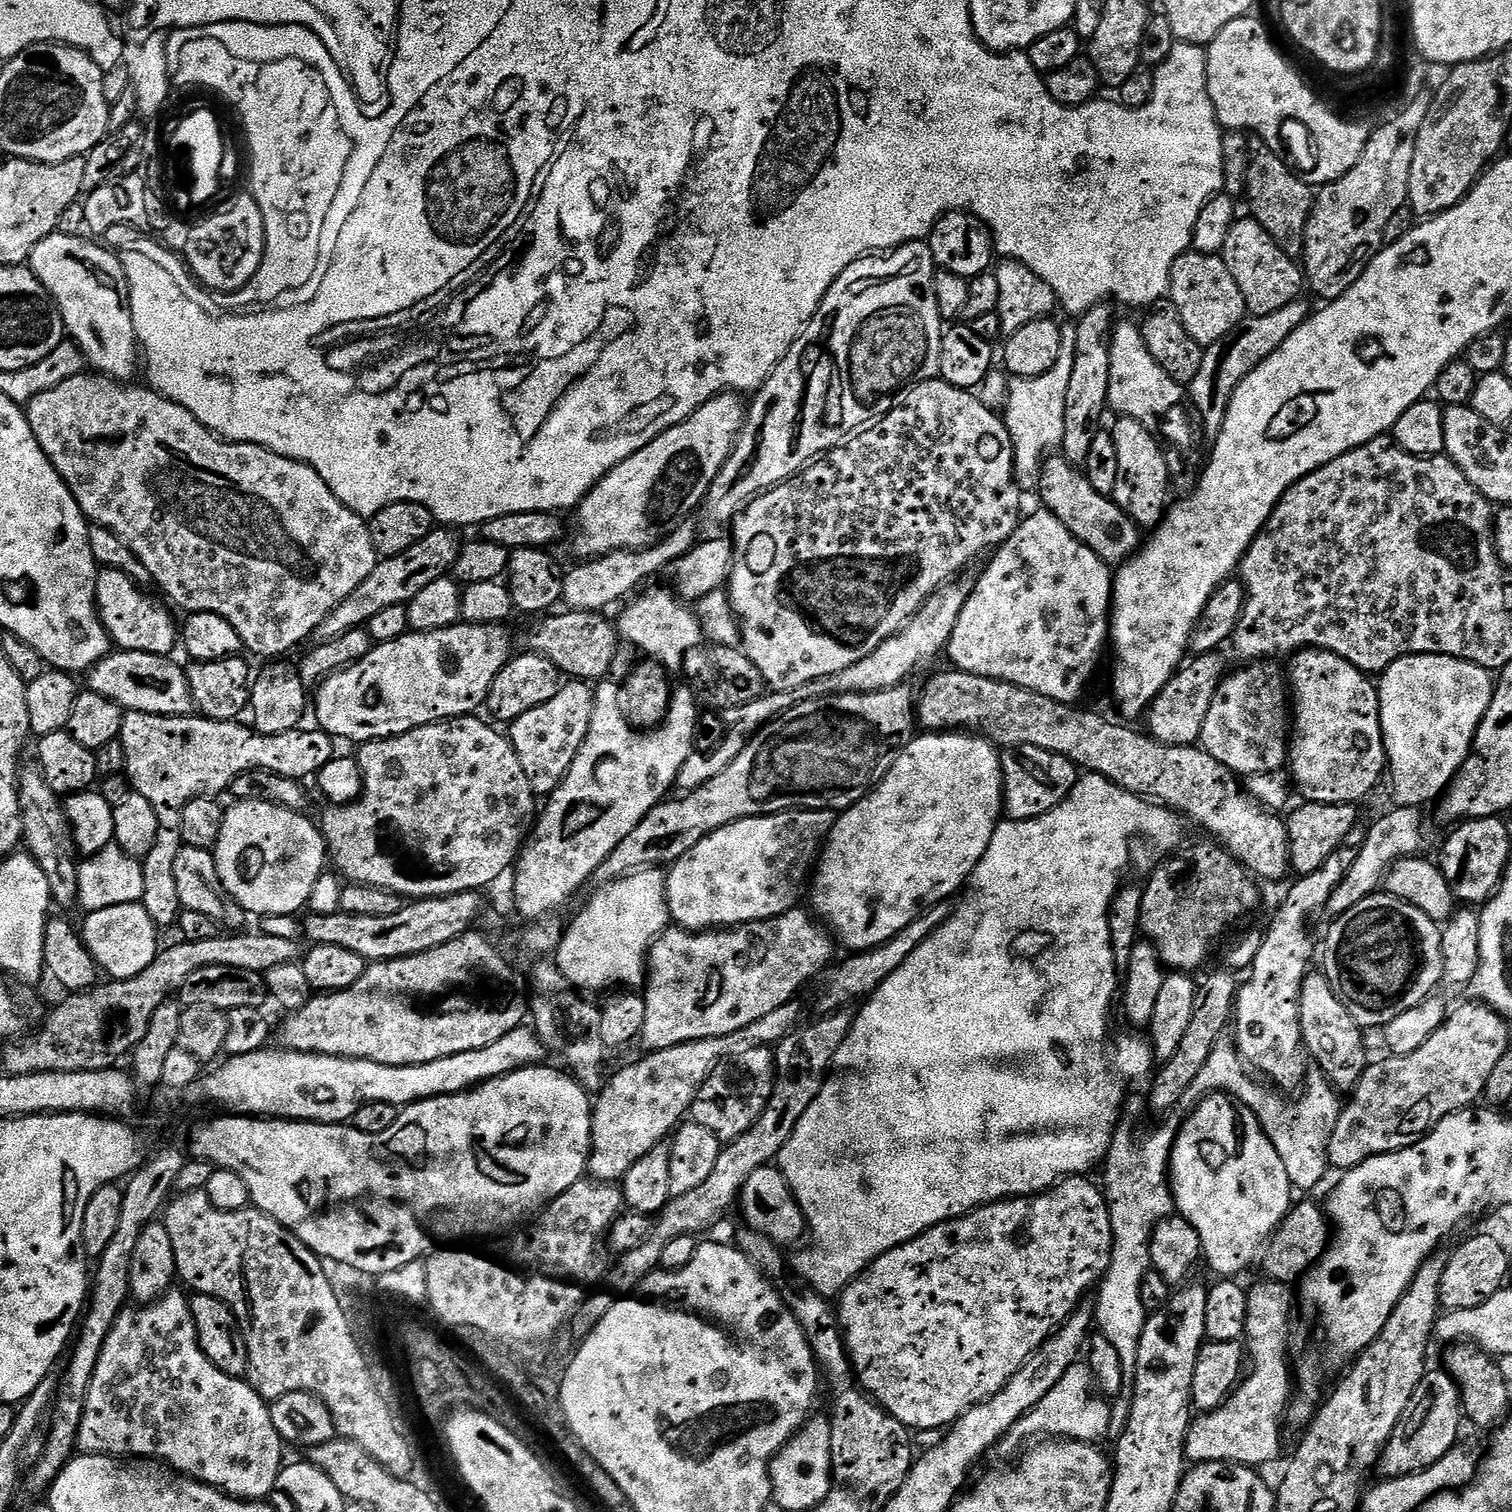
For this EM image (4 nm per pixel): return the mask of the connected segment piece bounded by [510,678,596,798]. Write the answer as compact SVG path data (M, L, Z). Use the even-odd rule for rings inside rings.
M572 678L561 683L558 694L554 694L550 702L542 702L542 706L534 706L534 710L526 710L526 714L511 721L512 745L518 754L518 762L522 762L522 770L526 770L526 778L530 778L530 786L537 797L551 796L557 784L570 770L592 725L595 701L593 685Z

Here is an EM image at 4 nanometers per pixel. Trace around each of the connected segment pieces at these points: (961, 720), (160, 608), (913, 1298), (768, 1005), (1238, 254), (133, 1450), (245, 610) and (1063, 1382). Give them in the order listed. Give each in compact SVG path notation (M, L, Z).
M947 670L932 676L924 693L919 693L916 705L916 718L919 727L928 732L955 732L963 730L968 734L979 734L987 738L997 749L1017 748L1018 746L1038 746L1047 752L1062 754L1077 769L1088 774L1104 776L1114 782L1122 790L1135 796L1143 796L1165 808L1171 808L1183 817L1189 816L1210 832L1231 856L1243 868L1248 869L1253 877L1264 880L1280 880L1289 875L1288 863L1288 825L1280 820L1275 811L1266 810L1264 805L1247 791L1245 785L1218 758L1205 752L1199 746L1170 746L1152 739L1143 731L1135 732L1135 727L1127 723L1115 724L1096 712L1087 712L1084 706L1073 706L1054 702L1054 698L1046 698L1046 694L1038 694L1034 690L1026 690L1022 686L1014 686L1010 682L1002 682L994 678L982 678L978 674Z
M104 568L96 577L96 606L104 628L117 649L171 657L172 651L178 648L178 624L172 621L167 603L159 604L144 591L133 577L122 570Z
M1087 1175L1070 1176L1060 1181L1046 1194L1034 1197L1017 1196L1014 1200L999 1200L993 1204L983 1204L974 1208L966 1216L942 1222L921 1236L915 1236L910 1242L882 1254L878 1259L857 1276L838 1297L838 1315L844 1333L844 1343L848 1346L848 1359L852 1362L852 1371L859 1387L867 1392L884 1411L895 1420L902 1422L905 1428L921 1428L928 1432L931 1428L947 1429L959 1416L966 1414L974 1406L989 1400L1018 1370L1044 1345L1049 1336L1072 1315L1085 1299L1084 1292L1091 1293L1104 1279L1112 1257L1112 1227L1108 1204L1104 1193L1088 1181Z
M797 906L781 916L775 916L769 920L741 924L734 928L689 930L679 926L672 926L661 932L653 940L652 947L646 957L646 983L642 988L642 995L646 1002L646 1018L638 1037L639 1043L644 1043L648 1052L657 1052L658 1050L666 1050L679 1044L685 1044L691 1040L705 1040L706 1038L718 1038L726 1034L734 1034L738 1030L750 1026L750 1022L758 1022L758 1018L763 1018L765 1014L770 1014L774 1010L786 1006L786 1002L797 999L801 995L799 993L800 987L807 980L814 979L816 975L817 979L833 963L832 944L834 945L834 940L830 935L829 929L819 919L814 918L811 911L805 910L803 912L802 909L803 907Z
M1237 219L1226 238L1222 255L1230 274L1234 274L1234 282L1238 282L1238 290L1242 290L1245 309L1253 316L1274 314L1274 310L1282 310L1303 293L1300 291L1305 291L1306 277L1301 265L1286 255L1256 220Z
M173 1290L166 1293L160 1300L155 1300L153 1304L128 1306L118 1314L118 1318L110 1330L110 1338L106 1338L106 1346L102 1346L102 1354L98 1358L98 1366L94 1370L94 1378L84 1403L82 1422L78 1426L76 1447L86 1456L155 1460L167 1464L172 1471L180 1473L181 1476L188 1476L200 1484L208 1484L211 1488L216 1488L224 1495L232 1497L233 1500L263 1501L265 1498L271 1497L274 1486L278 1482L278 1474L285 1463L284 1451L286 1451L286 1445L281 1440L278 1430L274 1430L271 1407L252 1389L247 1379L222 1374L222 1370L218 1370L218 1366L214 1366L214 1362L210 1362L210 1358L206 1358L206 1354L200 1348L198 1342L198 1334L188 1301L187 1295L183 1296L179 1290Z
M103 374L88 375L67 378L61 385L34 397L26 404L28 421L34 430L36 441L56 467L56 473L67 484L85 517L93 525L111 529L140 559L140 566L147 570L149 577L164 587L165 594L169 596L167 599L173 605L176 603L178 607L185 608L185 613L188 614L222 614L222 618L226 618L226 622L230 622L234 630L238 630L240 643L247 651L249 648L256 656L280 658L283 657L280 656L283 652L298 647L307 636L311 637L318 625L328 617L330 610L334 610L338 602L350 598L350 594L354 594L354 590L358 590L358 586L362 586L362 582L370 578L374 566L378 563L378 557L374 542L370 538L368 520L343 504L309 464L279 456L277 452L271 452L257 444L237 444L223 439L210 431L205 424L198 422L198 418L194 418L190 410L169 400L151 386L139 388L136 382L121 382Z
M1074 1363L1070 1366L1070 1370L1066 1370L1066 1374L1062 1374L1062 1378L1058 1378L1058 1384L1001 1437L998 1451L1008 1456L1023 1440L1032 1442L1037 1438L1100 1442L1096 1440L1102 1439L1112 1424L1112 1412L1108 1409L1107 1403L1109 1404L1107 1399L1101 1398L1094 1391L1092 1369L1087 1363Z

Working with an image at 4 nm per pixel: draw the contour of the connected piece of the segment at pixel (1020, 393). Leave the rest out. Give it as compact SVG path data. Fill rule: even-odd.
M1063 321L1060 333L1062 334L1062 345L1054 366L1046 374L1035 376L1032 379L1011 377L1008 383L1008 398L1002 409L1002 419L1012 439L1012 448L1016 452L1016 457L1014 458L1016 484L1021 493L1024 494L1037 491L1040 482L1040 472L1044 469L1046 453L1049 451L1047 448L1052 447L1052 450L1059 449L1062 442L1062 417L1066 414L1067 387L1070 383L1071 371L1074 370L1075 341L1078 338L1077 326L1073 321Z

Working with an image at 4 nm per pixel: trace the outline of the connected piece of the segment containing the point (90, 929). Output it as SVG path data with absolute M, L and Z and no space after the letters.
M143 903L106 906L106 910L94 910L83 918L85 919L84 928L82 924L84 945L96 959L97 969L103 975L105 972L105 977L113 980L134 978L142 974L142 970L146 970L146 966L150 966L150 962L154 962L154 958L160 952L161 933L154 918L144 909Z

